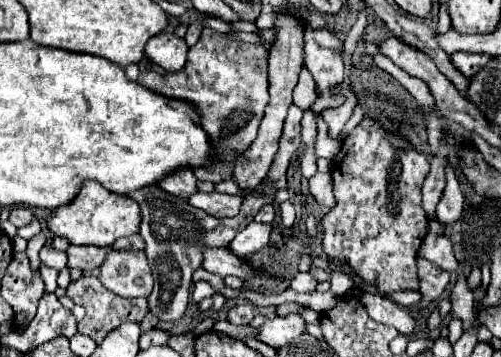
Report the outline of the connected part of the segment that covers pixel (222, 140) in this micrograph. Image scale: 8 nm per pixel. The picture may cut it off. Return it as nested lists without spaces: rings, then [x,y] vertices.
[[[203,25],[199,41],[189,49],[189,61],[181,71],[173,73],[173,87],[165,87],[167,75],[155,73],[147,65],[149,65],[147,59],[139,63],[141,75],[137,83],[159,95],[181,99],[193,105],[201,117],[203,131],[209,135],[209,143],[213,147],[211,163],[193,167],[195,177],[211,183],[231,179],[237,157],[257,137],[257,129],[263,119],[263,109],[269,99],[267,49],[263,45],[251,45],[231,39],[225,33],[217,33],[209,25]]]

